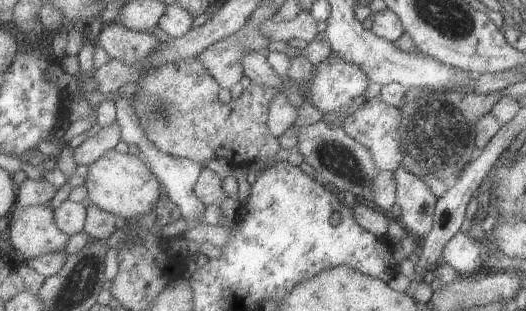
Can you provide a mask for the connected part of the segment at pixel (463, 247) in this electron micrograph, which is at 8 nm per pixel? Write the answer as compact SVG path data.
M469 232L456 233L447 242L442 253L442 263L453 267L463 278L476 275L483 267L484 249Z

